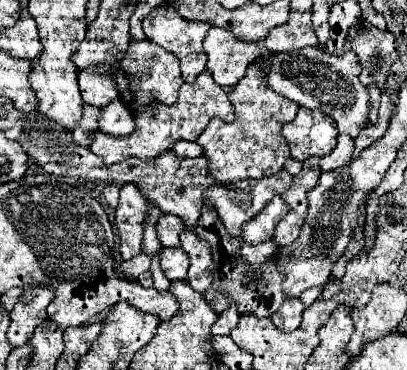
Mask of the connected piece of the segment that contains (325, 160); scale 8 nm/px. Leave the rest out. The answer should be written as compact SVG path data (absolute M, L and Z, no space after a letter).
M339 135L337 147L329 155L321 157L319 167L321 167L321 171L335 171L335 169L347 165L351 155L353 155L353 139L349 139L347 135Z

